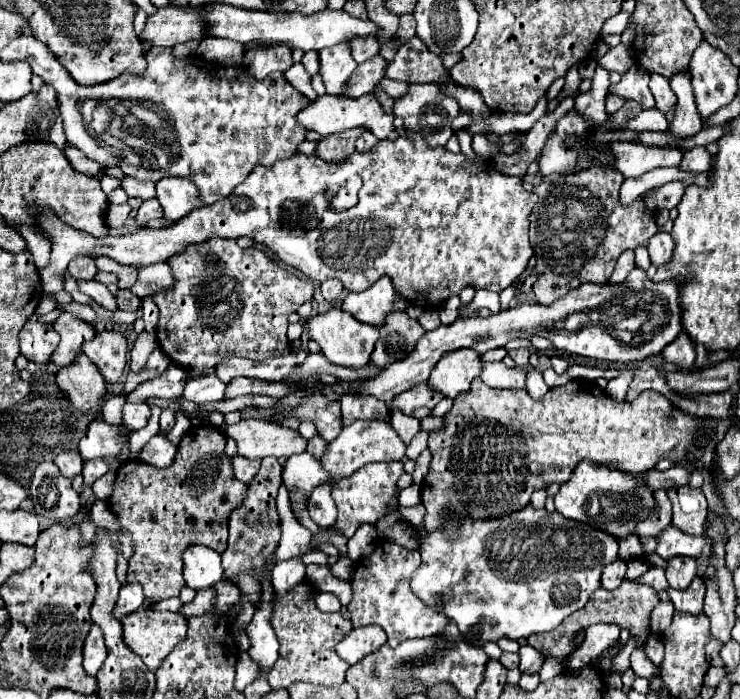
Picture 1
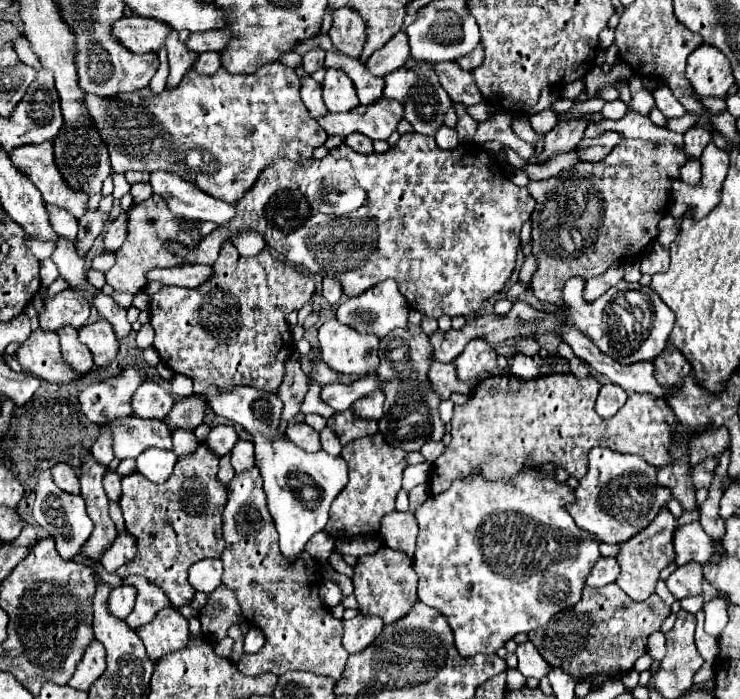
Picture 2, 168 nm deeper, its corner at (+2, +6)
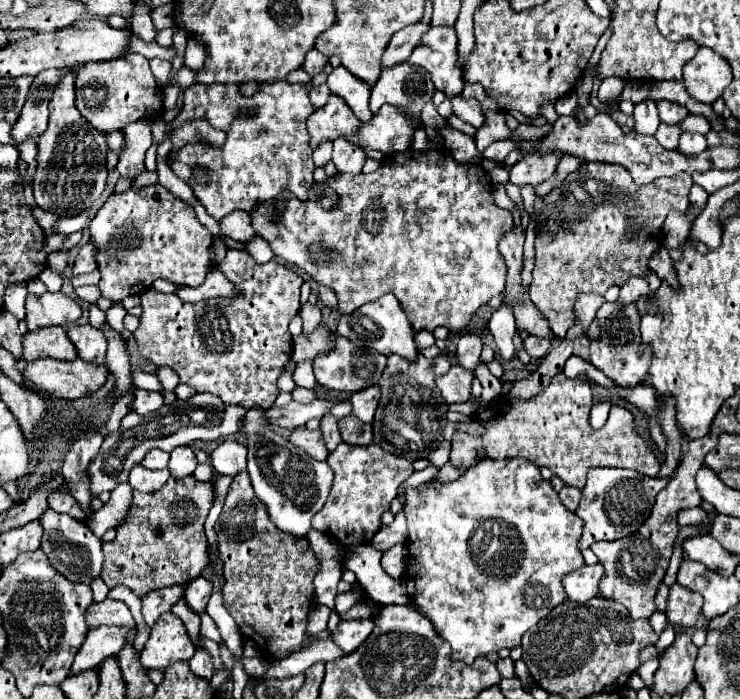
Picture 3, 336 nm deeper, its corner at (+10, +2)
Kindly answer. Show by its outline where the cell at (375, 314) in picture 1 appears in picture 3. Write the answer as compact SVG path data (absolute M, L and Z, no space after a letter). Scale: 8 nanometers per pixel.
M387 293L375 301L365 303L363 307L359 307L357 311L353 311L351 315L341 315L337 321L337 329L339 335L351 339L357 345L363 347L371 347L383 355L387 353L397 353L403 355L405 359L415 359L417 357L417 345L413 343L413 327L405 317L405 311L401 309L401 305L397 303L393 293Z

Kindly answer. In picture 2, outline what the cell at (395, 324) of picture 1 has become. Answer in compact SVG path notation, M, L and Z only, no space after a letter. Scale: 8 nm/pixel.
M417 325L407 329L395 329L385 339L381 339L379 349L381 365L377 377L385 383L385 405L383 417L379 419L379 433L393 447L405 451L419 451L427 441L441 441L445 435L445 423L439 417L441 397L429 387L429 367L433 363L433 349L429 337Z

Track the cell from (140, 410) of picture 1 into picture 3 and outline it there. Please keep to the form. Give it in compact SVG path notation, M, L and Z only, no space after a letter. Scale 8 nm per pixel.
M143 389L137 391L135 401L133 401L133 409L135 409L139 415L149 415L149 413L157 411L161 405L163 405L163 395L161 395L161 393L143 391Z

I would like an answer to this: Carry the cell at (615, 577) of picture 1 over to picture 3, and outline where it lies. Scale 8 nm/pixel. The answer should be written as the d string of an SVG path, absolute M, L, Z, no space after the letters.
M601 563L595 565L583 565L577 571L571 571L571 575L565 575L563 587L567 591L567 597L575 603L585 603L591 597L599 595L599 581L603 577Z

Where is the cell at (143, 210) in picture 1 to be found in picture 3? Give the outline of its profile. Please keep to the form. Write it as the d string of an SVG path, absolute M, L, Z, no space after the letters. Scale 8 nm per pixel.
M89 241L87 245L81 247L79 255L75 257L75 265L73 265L73 275L81 275L81 273L89 273L93 269L97 269L97 247L93 241Z

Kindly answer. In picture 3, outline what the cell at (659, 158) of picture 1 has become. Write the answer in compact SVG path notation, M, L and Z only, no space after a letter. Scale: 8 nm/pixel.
M693 185L691 187L689 193L689 201L691 203L697 203L697 205L701 205L701 207L705 207L705 201L707 201L707 197L709 197L709 193L701 187L701 185Z

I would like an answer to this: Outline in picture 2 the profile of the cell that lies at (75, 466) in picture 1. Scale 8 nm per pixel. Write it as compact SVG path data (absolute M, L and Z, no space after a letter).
M67 463L55 465L51 469L51 475L53 475L53 481L57 483L57 487L61 487L61 491L65 491L69 495L79 495L79 479L77 479L73 467L69 467Z

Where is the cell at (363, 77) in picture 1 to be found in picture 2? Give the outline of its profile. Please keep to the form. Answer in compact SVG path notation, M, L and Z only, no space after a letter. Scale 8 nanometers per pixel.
M399 31L389 43L385 43L385 47L381 47L377 53L369 57L365 67L371 75L385 77L387 73L403 67L407 59L409 59L409 37L407 33Z

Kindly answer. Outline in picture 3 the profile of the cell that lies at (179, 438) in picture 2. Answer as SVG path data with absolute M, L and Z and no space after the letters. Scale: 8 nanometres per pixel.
M181 445L179 449L175 447L171 451L171 459L169 459L169 471L173 477L185 477L185 475L191 475L197 467L197 459L195 459L195 453L189 445Z

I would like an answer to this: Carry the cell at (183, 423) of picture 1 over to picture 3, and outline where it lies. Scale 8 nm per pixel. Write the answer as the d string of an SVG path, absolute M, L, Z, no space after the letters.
M151 449L145 455L145 467L149 469L165 469L167 461L169 461L169 453L159 451L159 449Z

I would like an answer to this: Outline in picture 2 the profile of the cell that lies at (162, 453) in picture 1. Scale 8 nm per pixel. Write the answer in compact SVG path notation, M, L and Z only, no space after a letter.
M151 447L137 457L137 473L145 475L153 483L165 483L165 479L169 479L169 475L173 473L175 463L177 455L173 451Z

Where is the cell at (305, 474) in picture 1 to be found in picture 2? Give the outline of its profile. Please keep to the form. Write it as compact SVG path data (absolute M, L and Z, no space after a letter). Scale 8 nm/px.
M209 387L203 391L209 399L209 407L215 411L215 415L221 415L237 425L241 425L247 433L253 435L253 445L255 445L255 465L259 467L259 473L263 477L263 489L267 495L267 505L269 511L273 515L273 521L277 525L279 531L279 545L281 545L281 553L287 559L295 559L303 549L305 543L319 531L325 529L327 517L329 517L329 507L333 503L333 499L345 489L347 483L347 465L343 457L333 457L325 451L317 451L317 453L308 453L301 451L297 445L289 443L289 439L285 439L285 433L279 431L279 419L283 413L283 403L277 395L255 389L255 387L235 387L235 389L227 389L227 391L219 391L217 387Z

